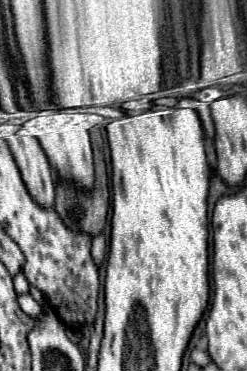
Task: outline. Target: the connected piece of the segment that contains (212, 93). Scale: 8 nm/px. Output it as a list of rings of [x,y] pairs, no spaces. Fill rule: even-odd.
[[[206,87],[206,89],[200,89],[194,97],[196,97],[196,99],[202,99],[202,101],[206,101],[206,103],[212,103],[214,99],[224,97],[224,91],[222,91],[220,87]]]

